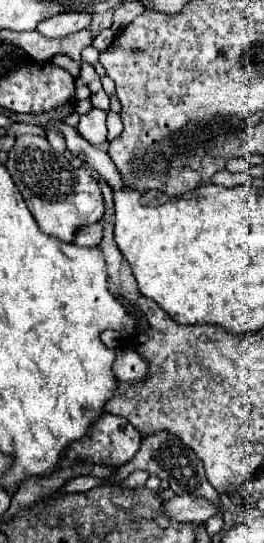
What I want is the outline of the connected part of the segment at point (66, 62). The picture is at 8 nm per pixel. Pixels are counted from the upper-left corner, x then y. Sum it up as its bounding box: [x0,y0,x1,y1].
[51,54,79,76]

